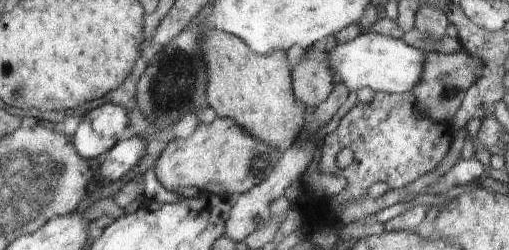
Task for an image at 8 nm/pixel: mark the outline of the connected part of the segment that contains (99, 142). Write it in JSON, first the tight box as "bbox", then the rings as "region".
{"bbox":[72,104,129,160],"region":[[[103,104],[85,111],[72,135],[75,152],[85,160],[103,156],[124,136],[129,116],[117,104]]]}

